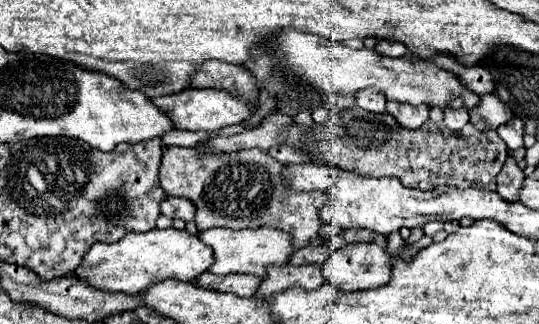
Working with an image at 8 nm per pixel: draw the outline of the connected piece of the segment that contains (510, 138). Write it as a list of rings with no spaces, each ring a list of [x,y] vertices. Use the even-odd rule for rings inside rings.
[[[519,118],[509,120],[507,124],[503,124],[503,128],[497,130],[497,134],[503,138],[503,142],[507,144],[509,150],[517,150],[523,146],[523,122]]]

